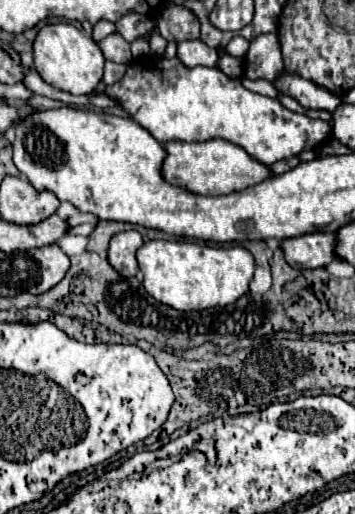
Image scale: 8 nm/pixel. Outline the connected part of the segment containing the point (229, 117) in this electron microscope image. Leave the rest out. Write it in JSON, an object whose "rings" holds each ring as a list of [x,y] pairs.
{"rings":[[[156,56],[136,58],[128,64],[126,74],[116,84],[104,86],[102,92],[110,100],[118,102],[118,106],[126,110],[142,128],[146,128],[160,144],[166,144],[170,140],[204,142],[212,138],[222,138],[244,148],[248,156],[260,164],[274,164],[278,160],[292,158],[300,154],[304,148],[314,150],[332,134],[332,126],[326,120],[308,118],[304,114],[290,112],[278,100],[246,90],[240,78],[230,78],[220,68],[206,68],[206,66],[188,68],[178,58],[170,58],[170,60],[156,58]]]}

